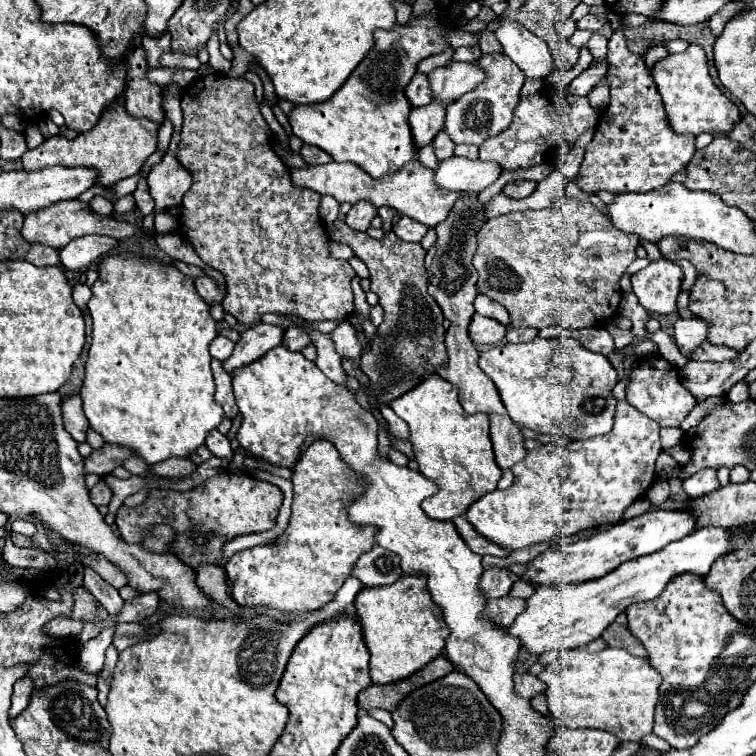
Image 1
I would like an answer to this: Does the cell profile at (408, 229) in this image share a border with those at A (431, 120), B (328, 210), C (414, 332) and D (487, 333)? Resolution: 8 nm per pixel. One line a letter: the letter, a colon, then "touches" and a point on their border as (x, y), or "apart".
A: apart
B: apart
C: touches (401, 238)
D: apart

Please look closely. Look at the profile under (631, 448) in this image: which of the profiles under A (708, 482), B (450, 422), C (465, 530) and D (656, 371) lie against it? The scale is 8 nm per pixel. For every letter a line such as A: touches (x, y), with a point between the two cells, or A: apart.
A: apart
B: touches (477, 500)
C: touches (483, 536)
D: touches (643, 413)

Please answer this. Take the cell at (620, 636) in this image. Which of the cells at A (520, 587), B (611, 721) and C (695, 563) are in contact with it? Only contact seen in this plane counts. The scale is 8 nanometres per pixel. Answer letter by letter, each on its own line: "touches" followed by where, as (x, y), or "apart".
A: apart
B: touches (628, 651)
C: touches (612, 622)

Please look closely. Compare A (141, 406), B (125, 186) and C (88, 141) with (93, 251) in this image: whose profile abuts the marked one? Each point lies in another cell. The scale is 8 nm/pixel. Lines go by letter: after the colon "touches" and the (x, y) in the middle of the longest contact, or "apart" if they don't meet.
A: touches (108, 253)
B: apart
C: apart

